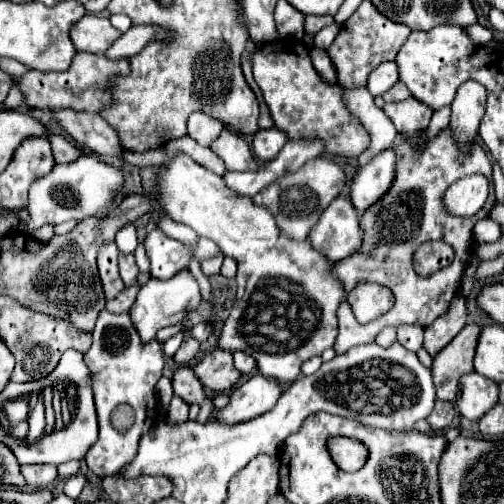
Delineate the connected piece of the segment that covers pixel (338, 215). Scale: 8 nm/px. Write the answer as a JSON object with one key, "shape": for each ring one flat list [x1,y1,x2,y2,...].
{"shape":[[339,195,307,235,309,243,329,261,345,259,361,247,359,213,347,195]]}

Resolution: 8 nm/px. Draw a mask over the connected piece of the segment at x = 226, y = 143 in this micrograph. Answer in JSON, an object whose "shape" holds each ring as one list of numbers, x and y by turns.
{"shape":[[223,129,223,133,211,143,211,149,225,161,229,171,255,171,259,167,241,133]]}

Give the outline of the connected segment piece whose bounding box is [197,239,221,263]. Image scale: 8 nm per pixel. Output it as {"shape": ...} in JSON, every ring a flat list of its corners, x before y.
{"shape":[[199,239,199,247,197,247,199,263,205,261,205,257,213,257,213,253,221,253,221,251,217,249,217,243,215,243,215,241,209,241,209,239]]}

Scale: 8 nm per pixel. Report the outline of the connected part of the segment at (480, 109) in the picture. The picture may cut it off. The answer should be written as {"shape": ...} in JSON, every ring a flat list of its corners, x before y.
{"shape":[[468,80,457,89,457,97,451,103,451,127,459,145,465,147,467,141,477,141,479,123,485,113,485,99,485,87,477,81]]}

